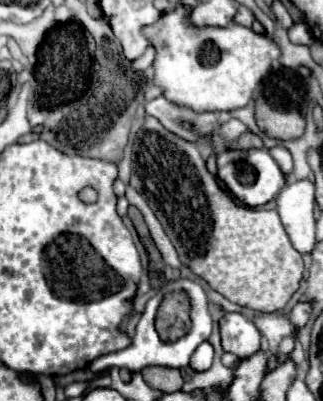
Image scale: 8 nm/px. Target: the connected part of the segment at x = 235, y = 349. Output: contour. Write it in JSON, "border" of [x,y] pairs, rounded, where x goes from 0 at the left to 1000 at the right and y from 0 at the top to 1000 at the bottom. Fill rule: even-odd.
{"border":[[[703,778],[678,798],[678,833],[690,873],[740,893],[783,888],[808,863],[808,833],[796,813],[740,778]]]}

